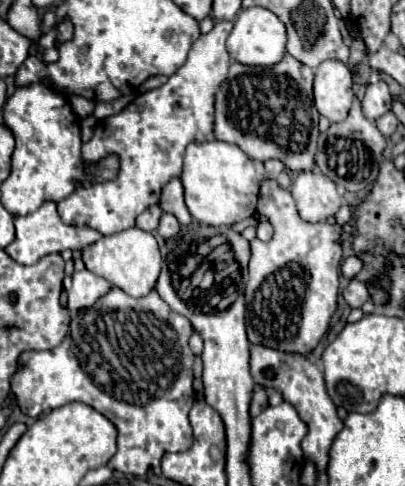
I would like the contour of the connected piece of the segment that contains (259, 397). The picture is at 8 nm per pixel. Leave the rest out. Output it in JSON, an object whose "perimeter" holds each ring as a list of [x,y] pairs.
{"perimeter":[[[255,387],[255,393],[253,393],[253,399],[251,399],[251,407],[249,407],[251,417],[257,417],[265,407],[267,407],[267,393],[265,393],[263,387]]]}

